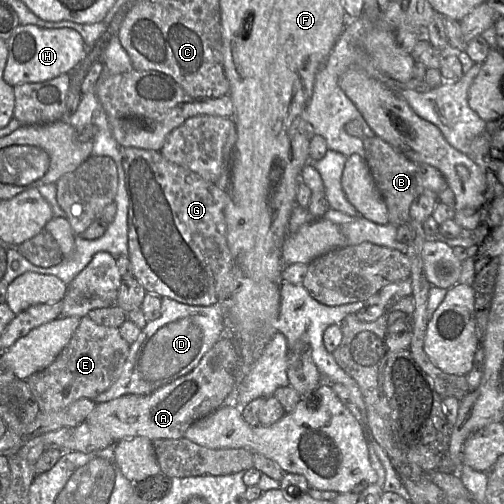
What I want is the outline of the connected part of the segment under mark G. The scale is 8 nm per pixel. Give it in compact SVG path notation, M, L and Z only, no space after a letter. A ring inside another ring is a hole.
M121 147L122 164L128 193L131 196L131 207L128 221L128 256L133 268L133 276L139 281L147 293L167 297L188 305L207 306L221 303L233 295L237 281L233 276L233 259L227 242L227 227L224 216L226 204L225 191L202 178L199 174L167 160L160 151L134 147Z

